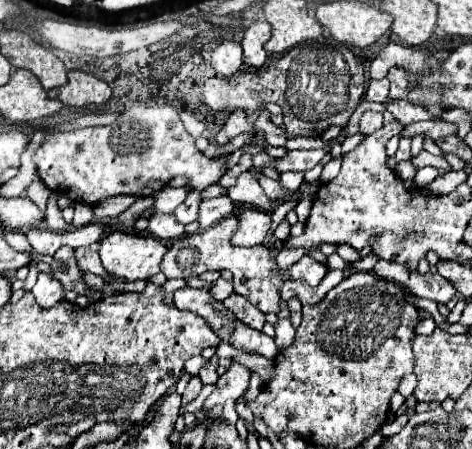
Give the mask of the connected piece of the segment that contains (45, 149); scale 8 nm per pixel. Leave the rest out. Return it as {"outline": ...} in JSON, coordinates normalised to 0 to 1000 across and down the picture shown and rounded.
{"outline":[[[286,234],[222,283],[180,283],[129,292],[100,305],[70,345],[78,390],[117,430],[155,448],[201,457],[244,434],[324,439],[358,399],[383,390],[400,399],[409,425],[371,465],[371,483],[396,501],[422,479],[426,425],[460,408],[472,390],[477,354],[443,354],[413,327],[413,310],[392,296],[379,252],[367,234]]]}

